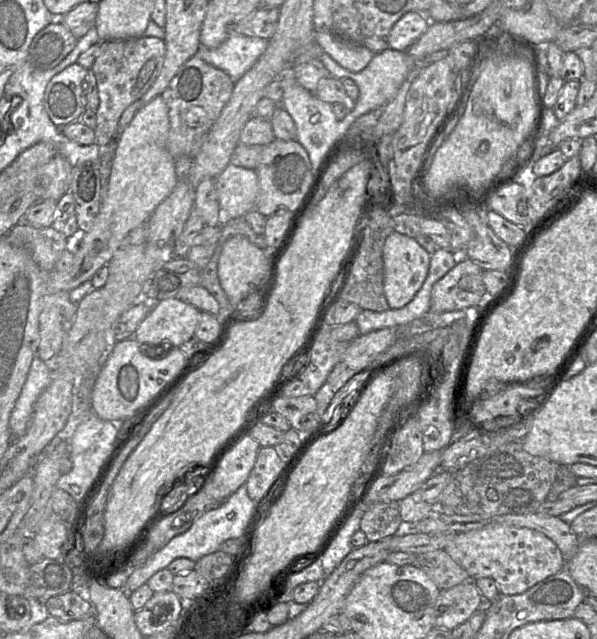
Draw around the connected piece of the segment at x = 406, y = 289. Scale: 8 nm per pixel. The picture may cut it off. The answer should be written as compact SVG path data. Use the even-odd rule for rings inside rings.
M393 231L385 240L382 256L386 300L391 309L402 308L414 298L423 285L429 271L431 255L415 238Z

